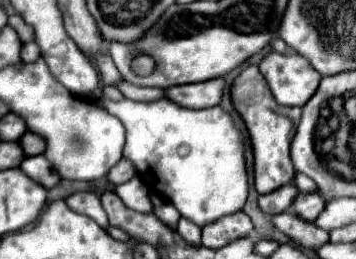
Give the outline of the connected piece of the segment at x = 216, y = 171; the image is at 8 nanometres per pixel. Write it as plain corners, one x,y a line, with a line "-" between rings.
101,89
83,95
83,99
89,99
123,121
127,129
123,157
129,159
139,177
163,193
183,217
203,227
213,219
243,209
249,189
245,147
239,129
225,109
219,105
211,109
187,109
167,97
151,103
131,99
111,101

